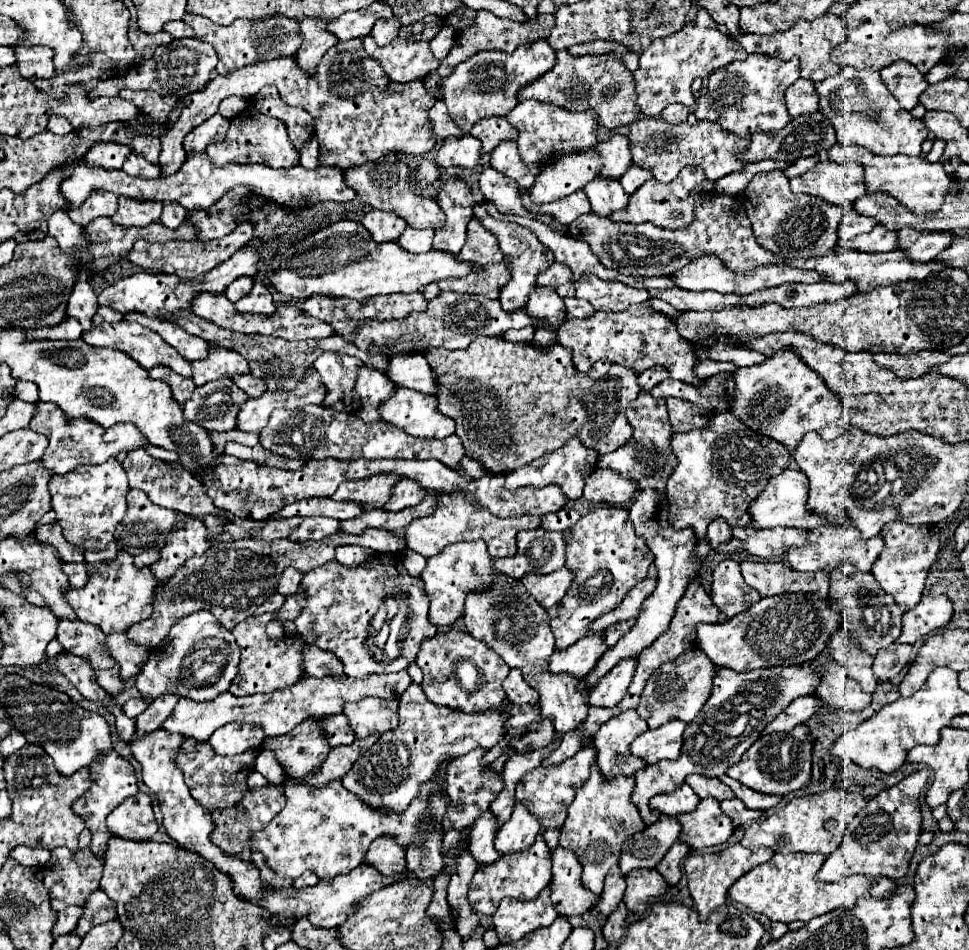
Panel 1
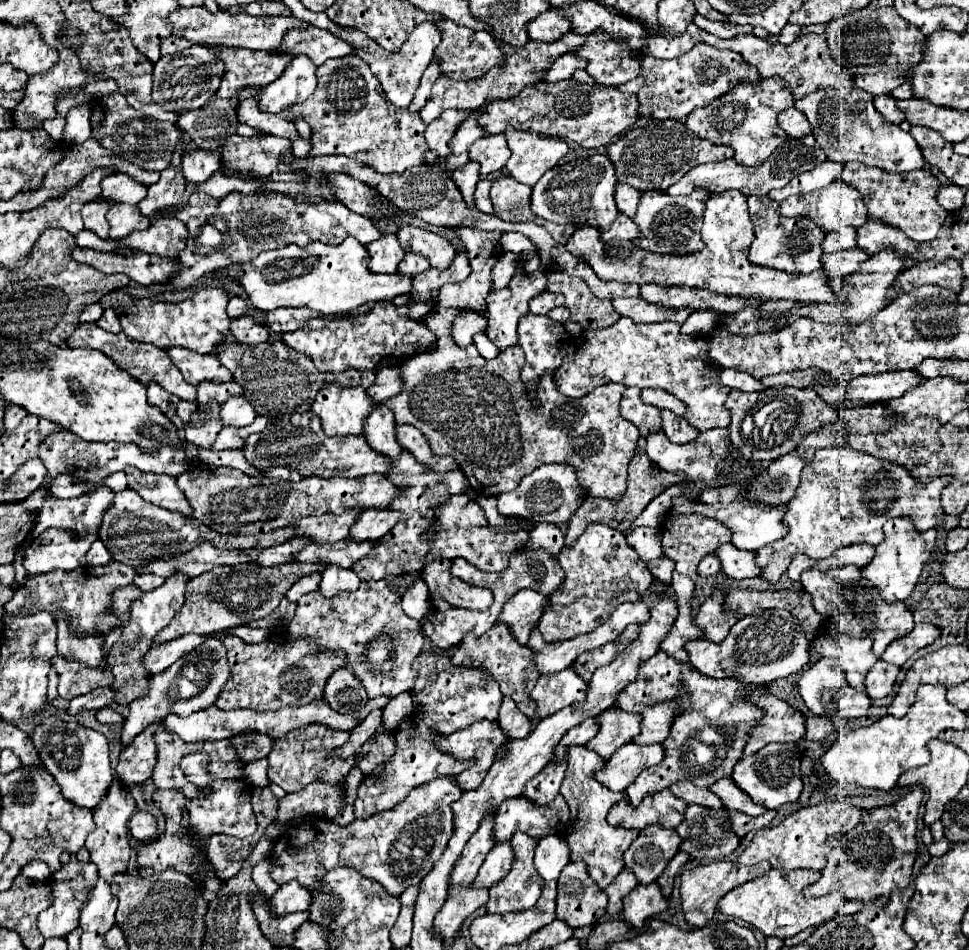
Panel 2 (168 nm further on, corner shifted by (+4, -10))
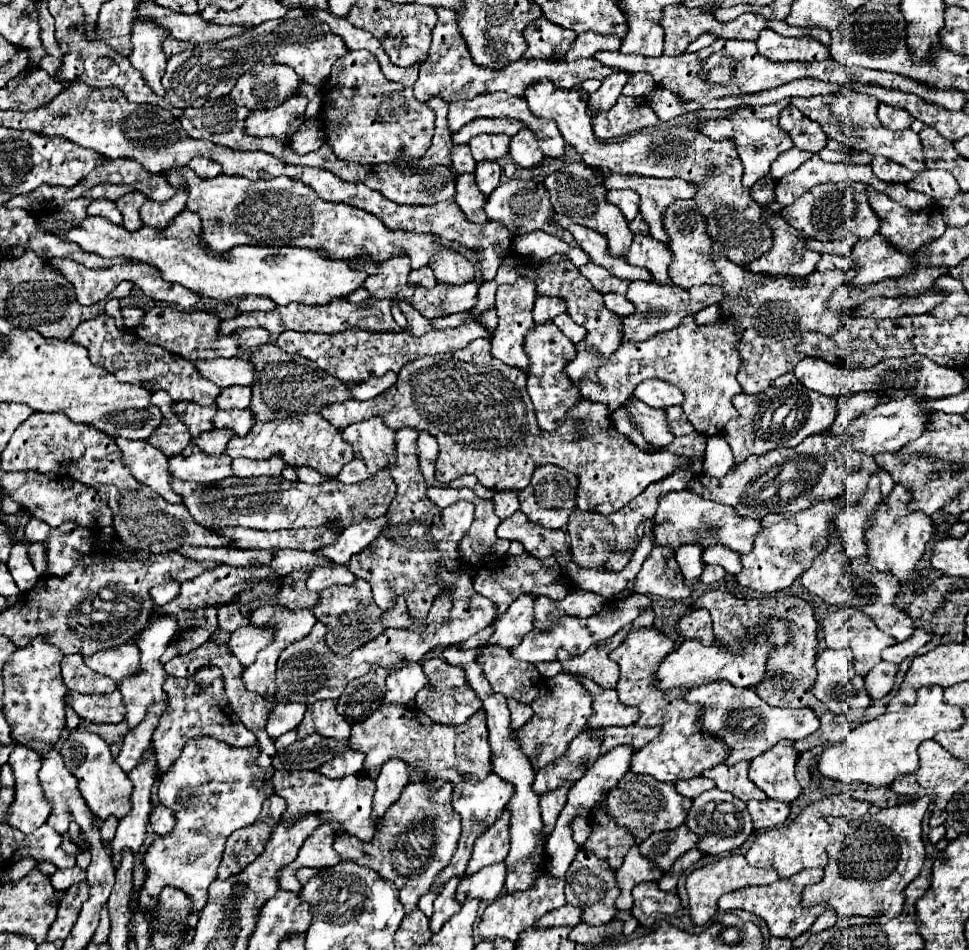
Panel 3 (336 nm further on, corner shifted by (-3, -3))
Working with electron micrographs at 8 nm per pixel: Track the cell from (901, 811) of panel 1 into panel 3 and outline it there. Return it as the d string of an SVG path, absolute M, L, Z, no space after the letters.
M920 797L910 803L902 803L890 809L890 821L888 815L866 813L864 817L852 821L852 833L844 839L844 843L834 845L834 851L828 851L828 865L824 869L824 877L820 883L810 885L802 893L802 901L808 905L816 903L828 903L830 909L838 913L838 917L848 915L886 915L886 917L898 917L904 905L904 889L910 881L914 881L924 865L924 841L922 841L922 817L928 809L930 797Z

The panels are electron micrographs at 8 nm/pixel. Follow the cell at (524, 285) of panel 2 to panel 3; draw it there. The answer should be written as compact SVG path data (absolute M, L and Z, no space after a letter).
M518 277L516 283L512 285L500 285L496 291L496 313L498 313L498 325L492 337L492 355L500 361L504 361L506 365L512 367L520 367L520 369L528 369L528 355L524 351L524 335L528 329L534 327L534 319L532 319L532 309L534 309L534 301L536 301L538 293L536 293L536 285L534 281L528 281L528 277Z

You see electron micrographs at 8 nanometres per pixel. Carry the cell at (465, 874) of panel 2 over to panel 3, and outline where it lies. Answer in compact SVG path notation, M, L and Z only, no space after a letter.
M452 877L444 885L444 889L440 891L440 895L436 897L436 901L434 901L434 915L430 919L430 931L432 933L436 933L454 913L460 911L462 905L456 903L456 889L458 889L460 881L462 881L462 877Z

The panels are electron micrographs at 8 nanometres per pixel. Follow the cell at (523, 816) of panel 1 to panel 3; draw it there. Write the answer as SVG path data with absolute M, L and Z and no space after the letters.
M496 863L496 865L488 865L484 869L480 869L478 873L464 877L456 899L460 903L466 903L470 899L482 899L482 901L492 901L502 893L504 887L504 879L506 879L506 865Z

